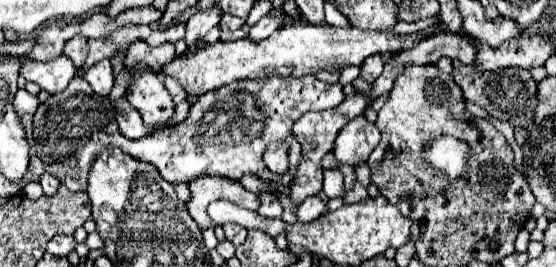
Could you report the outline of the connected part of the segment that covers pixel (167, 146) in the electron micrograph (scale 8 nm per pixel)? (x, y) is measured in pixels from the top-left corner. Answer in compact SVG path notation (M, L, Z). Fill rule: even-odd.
M305 75L305 77L299 77L299 79L279 79L279 77L271 77L271 79L263 79L263 83L231 83L227 87L219 87L207 95L203 95L203 99L199 99L195 105L191 105L191 113L185 121L181 121L179 125L175 127L169 127L169 129L163 129L161 133L157 133L157 137L143 137L139 140L129 140L124 137L120 132L114 134L108 134L104 131L99 131L97 135L97 141L99 143L89 143L87 147L75 151L67 161L63 163L55 163L55 167L47 167L33 151L31 147L31 161L29 161L29 173L25 177L25 181L39 181L41 175L49 169L55 171L55 177L71 191L87 191L87 175L89 175L89 169L91 169L91 163L95 161L97 153L103 149L103 147L118 147L126 152L133 159L143 159L145 163L151 163L165 181L169 183L189 183L191 179L197 179L201 175L219 175L219 177L227 177L231 181L239 181L243 175L255 175L255 177L261 177L261 179L271 179L271 181L277 181L277 183L291 183L293 175L295 175L295 167L299 163L299 143L297 143L297 137L293 135L293 125L299 117L303 117L307 111L323 111L323 109L331 109L331 107L337 107L341 101L343 101L345 93L341 91L341 83L323 83L319 81L315 75ZM271 141L285 141L291 151L289 151L289 171L279 175L279 173L271 173L269 167L265 165L263 161L263 153L265 153L265 147L271 143Z

